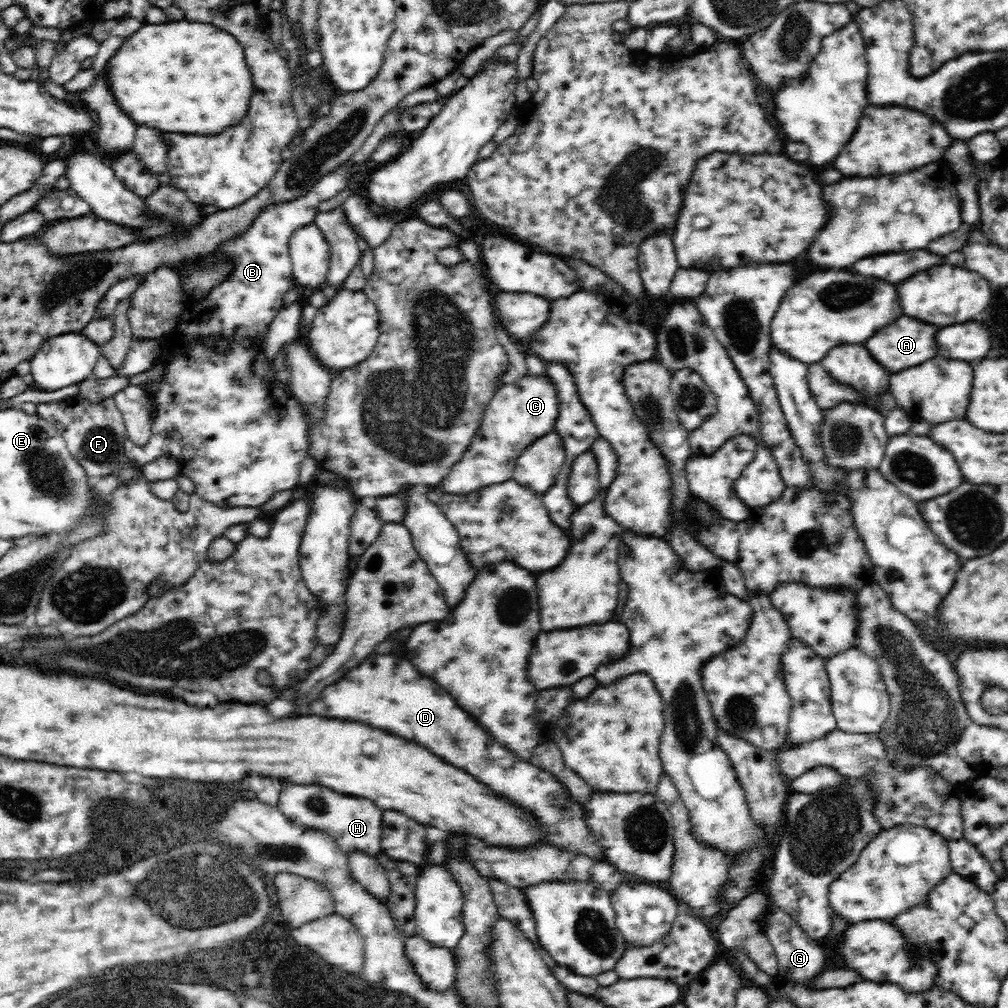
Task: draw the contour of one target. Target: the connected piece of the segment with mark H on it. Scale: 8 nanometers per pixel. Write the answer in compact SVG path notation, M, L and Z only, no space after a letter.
M282 782L276 807L294 825L303 829L324 831L344 853L360 851L377 856L381 852L382 810L372 800L338 794L326 786L298 786L294 782Z

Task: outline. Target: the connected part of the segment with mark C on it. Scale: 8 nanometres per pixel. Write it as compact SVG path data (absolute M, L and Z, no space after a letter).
M528 375L500 387L480 418L478 434L460 461L439 484L446 494L470 494L485 486L513 480L518 457L538 439L553 430L558 418L558 399L546 377Z

